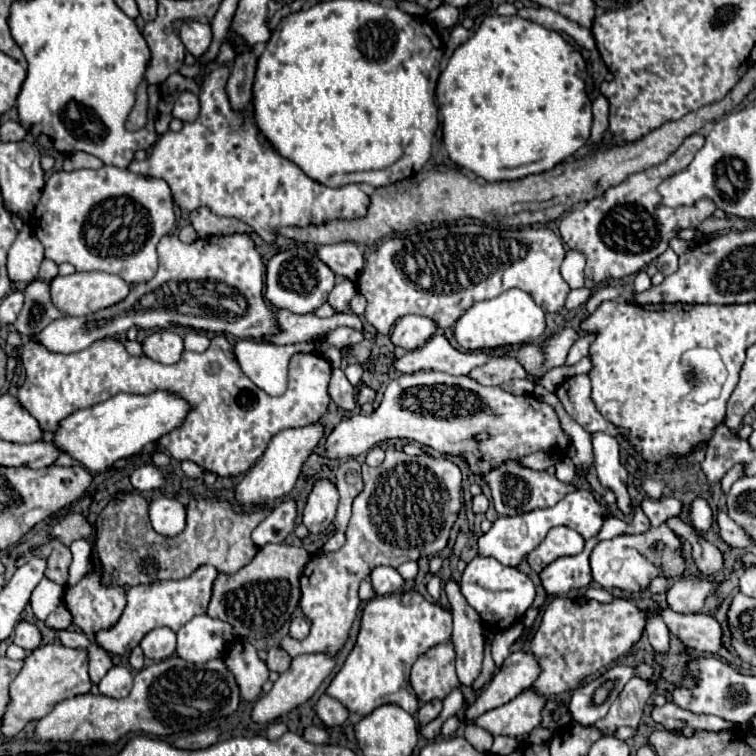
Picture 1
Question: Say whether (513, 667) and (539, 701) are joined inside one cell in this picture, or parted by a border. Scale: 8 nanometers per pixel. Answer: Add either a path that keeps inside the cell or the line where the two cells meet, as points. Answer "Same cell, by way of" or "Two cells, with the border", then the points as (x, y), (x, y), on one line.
Two cells, with the border (476, 720), (483, 713), (509, 703), (519, 693), (533, 686)

